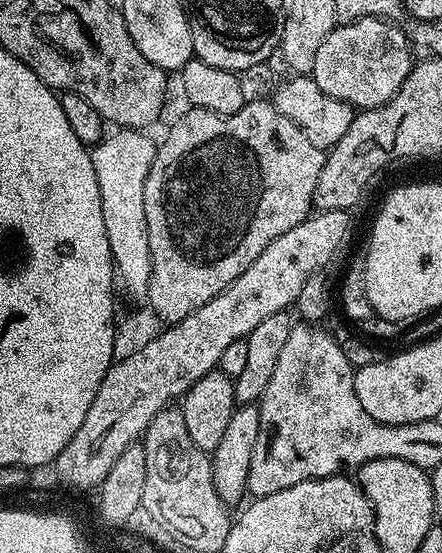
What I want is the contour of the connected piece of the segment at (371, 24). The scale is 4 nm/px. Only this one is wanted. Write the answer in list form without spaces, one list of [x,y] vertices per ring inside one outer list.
[[[376,17],[335,26],[316,50],[312,73],[316,86],[354,110],[382,108],[404,86],[404,78],[416,63],[407,33],[398,27],[397,23]]]

